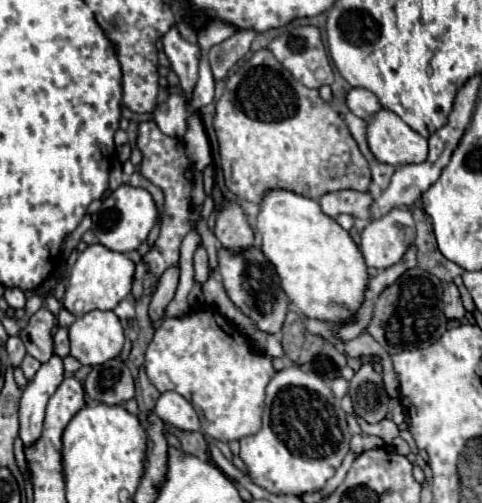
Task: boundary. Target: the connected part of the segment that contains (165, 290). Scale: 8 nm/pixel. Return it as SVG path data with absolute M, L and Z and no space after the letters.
M173 266L173 268L165 270L165 274L161 274L157 290L155 290L155 294L151 298L151 304L149 304L149 318L151 320L157 320L157 318L161 318L165 314L167 304L175 296L177 282L179 282L179 266Z

